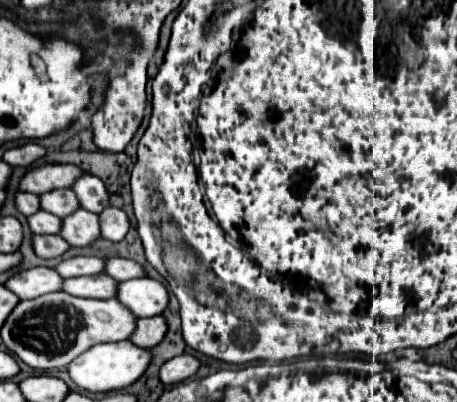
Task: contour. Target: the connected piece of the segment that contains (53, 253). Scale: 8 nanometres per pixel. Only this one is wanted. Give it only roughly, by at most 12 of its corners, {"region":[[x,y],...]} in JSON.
{"region":[[33,234],[39,258],[57,258],[69,248],[61,236]]}

